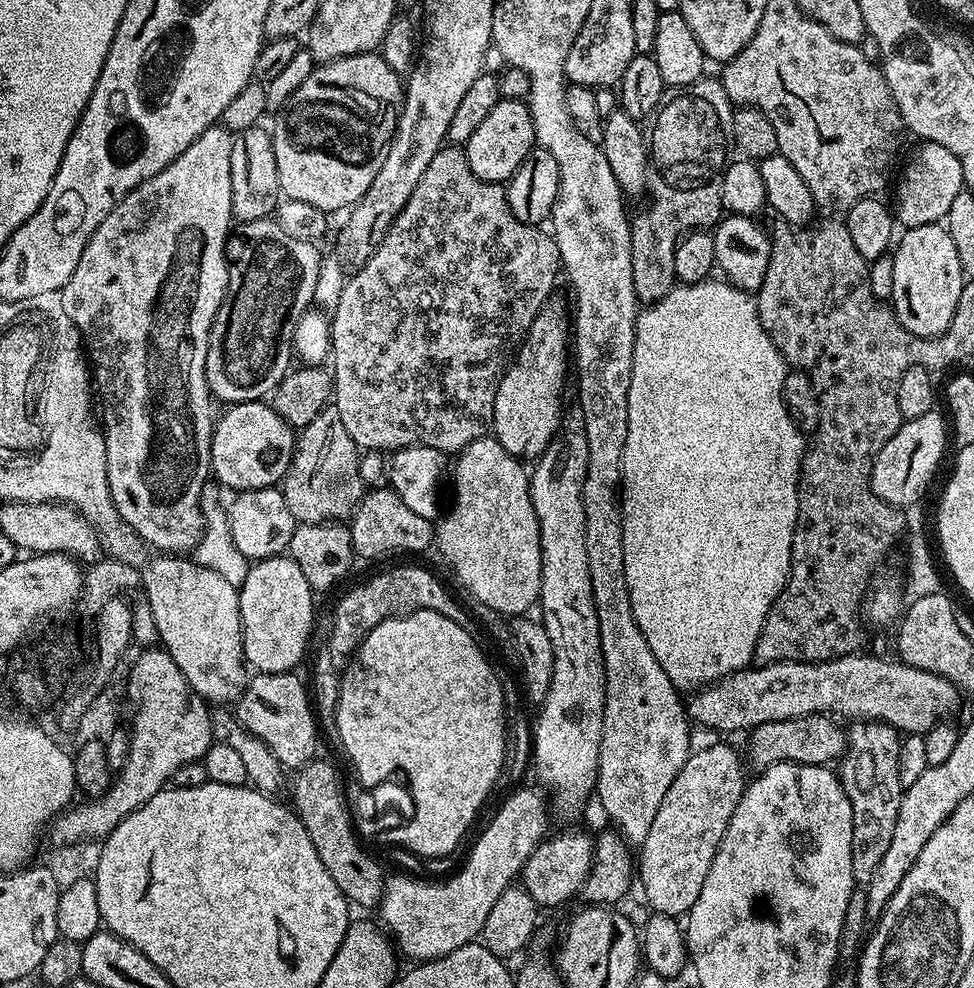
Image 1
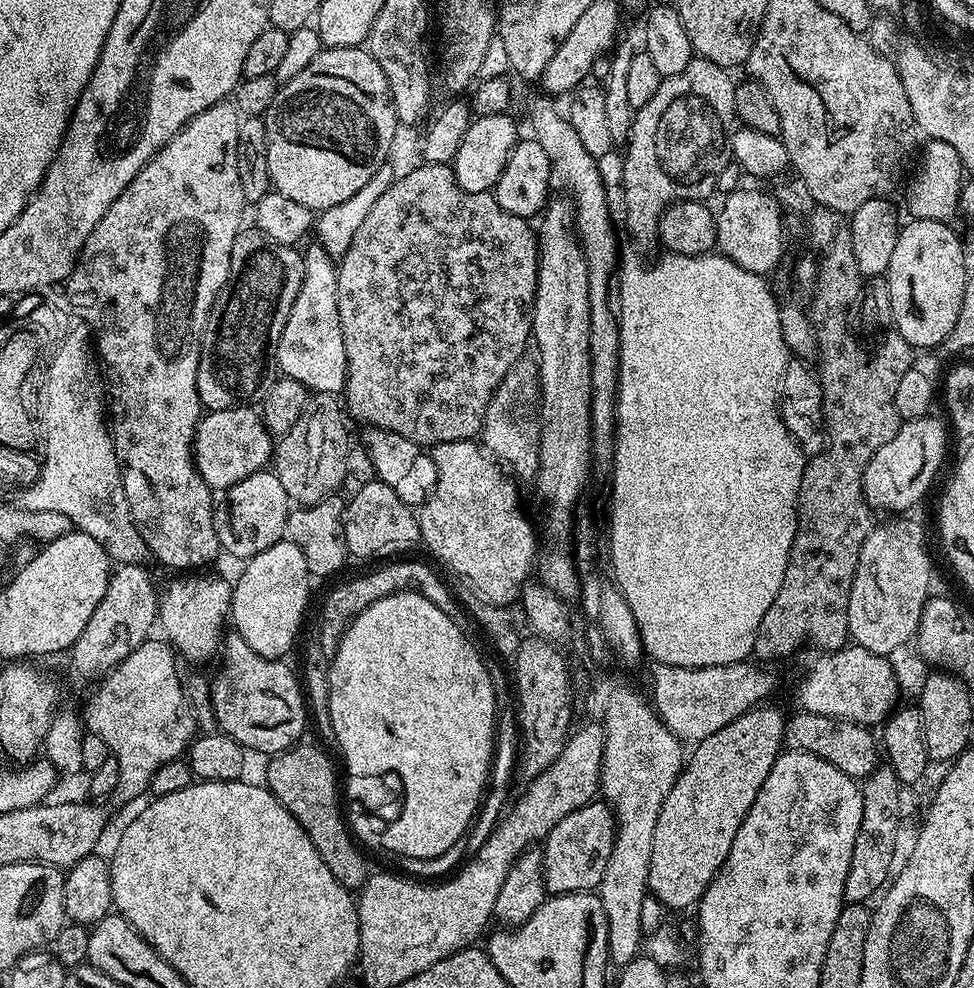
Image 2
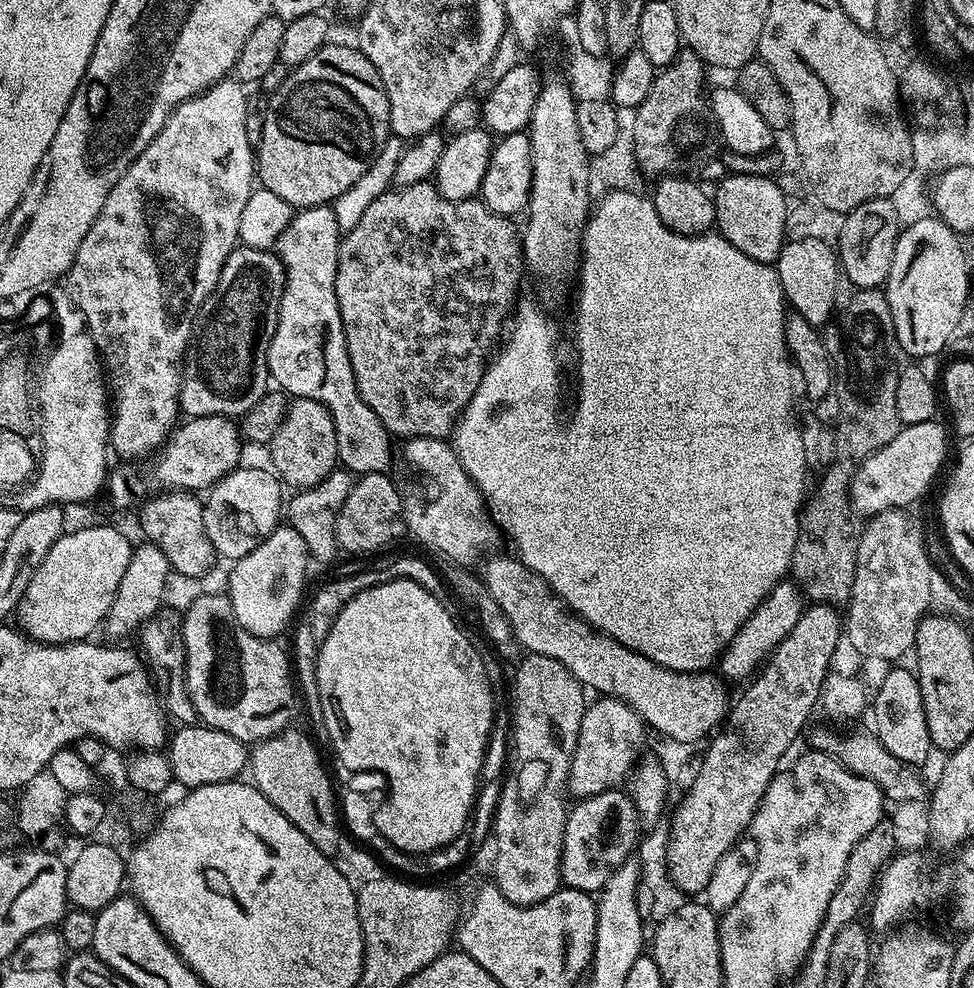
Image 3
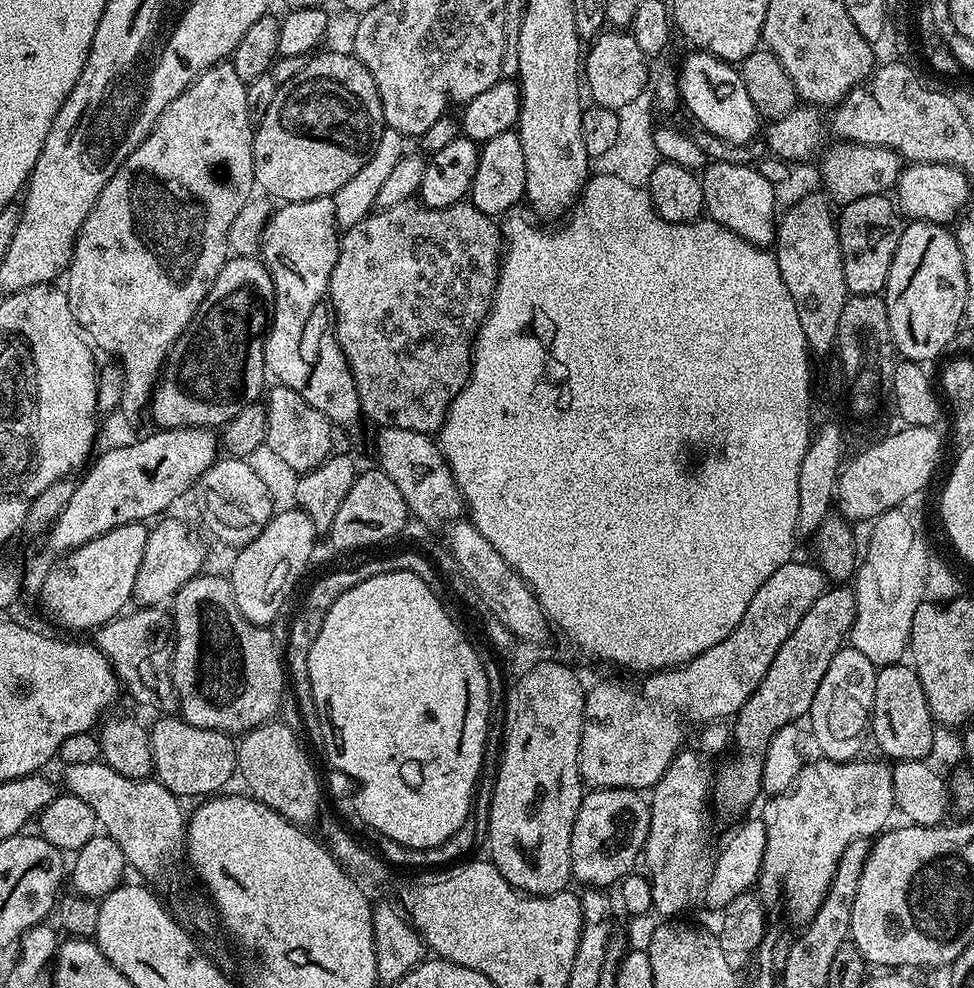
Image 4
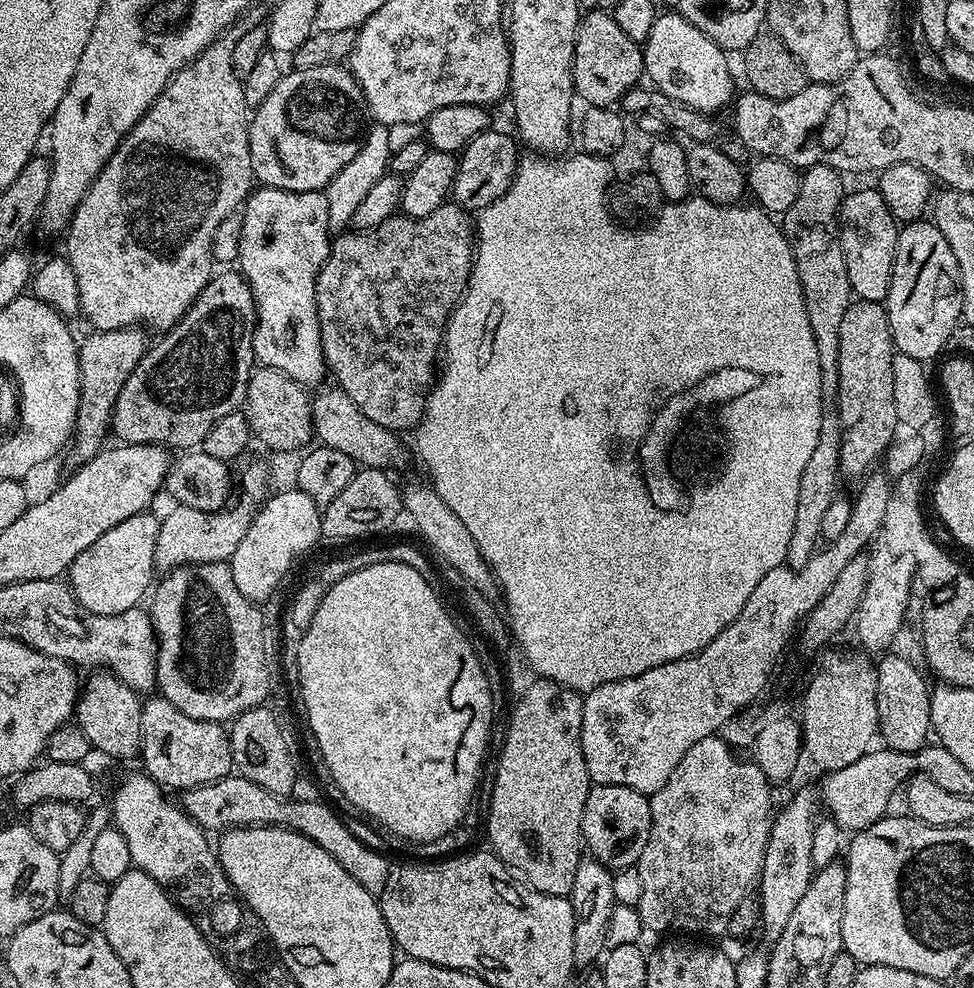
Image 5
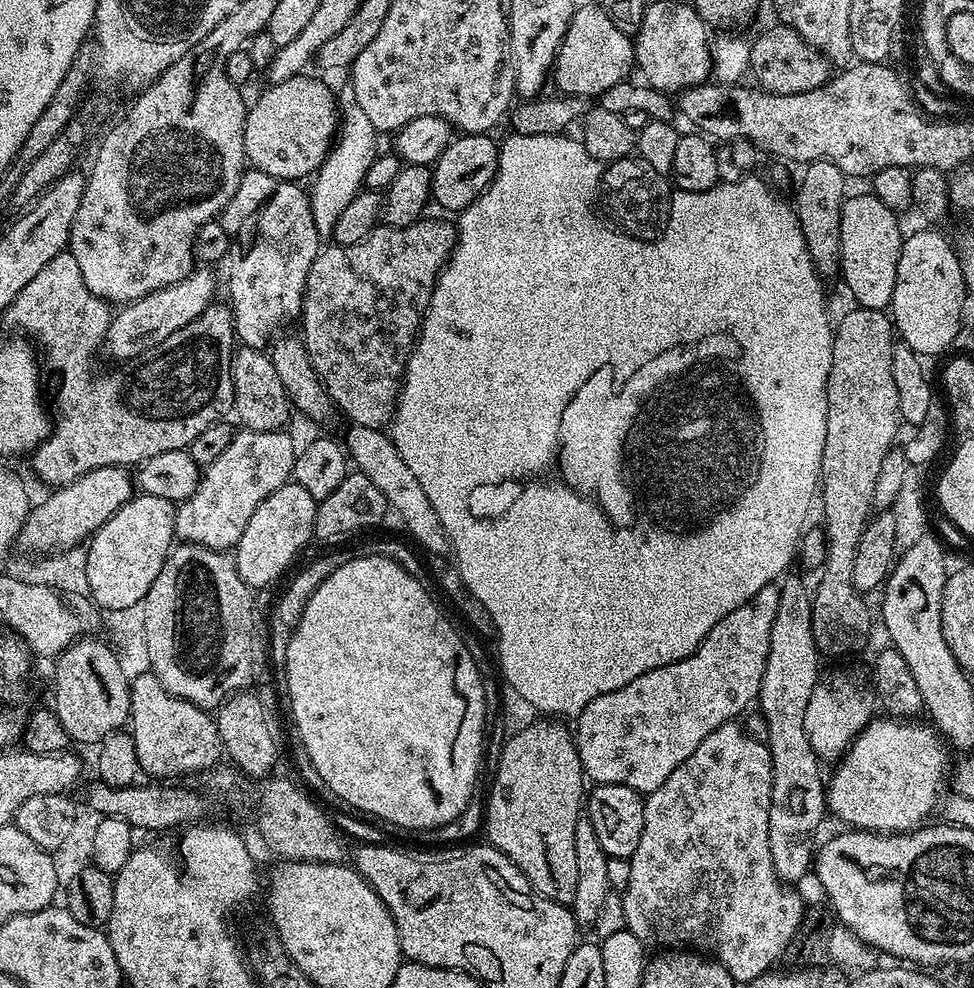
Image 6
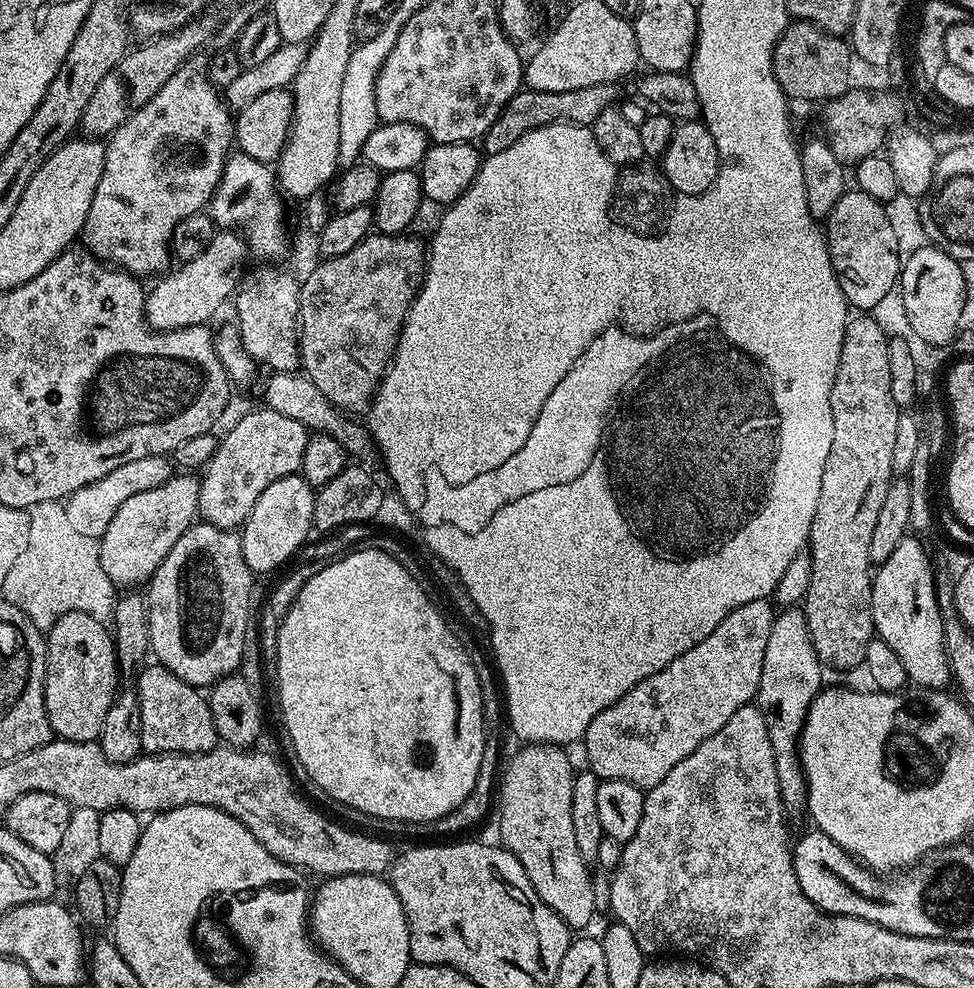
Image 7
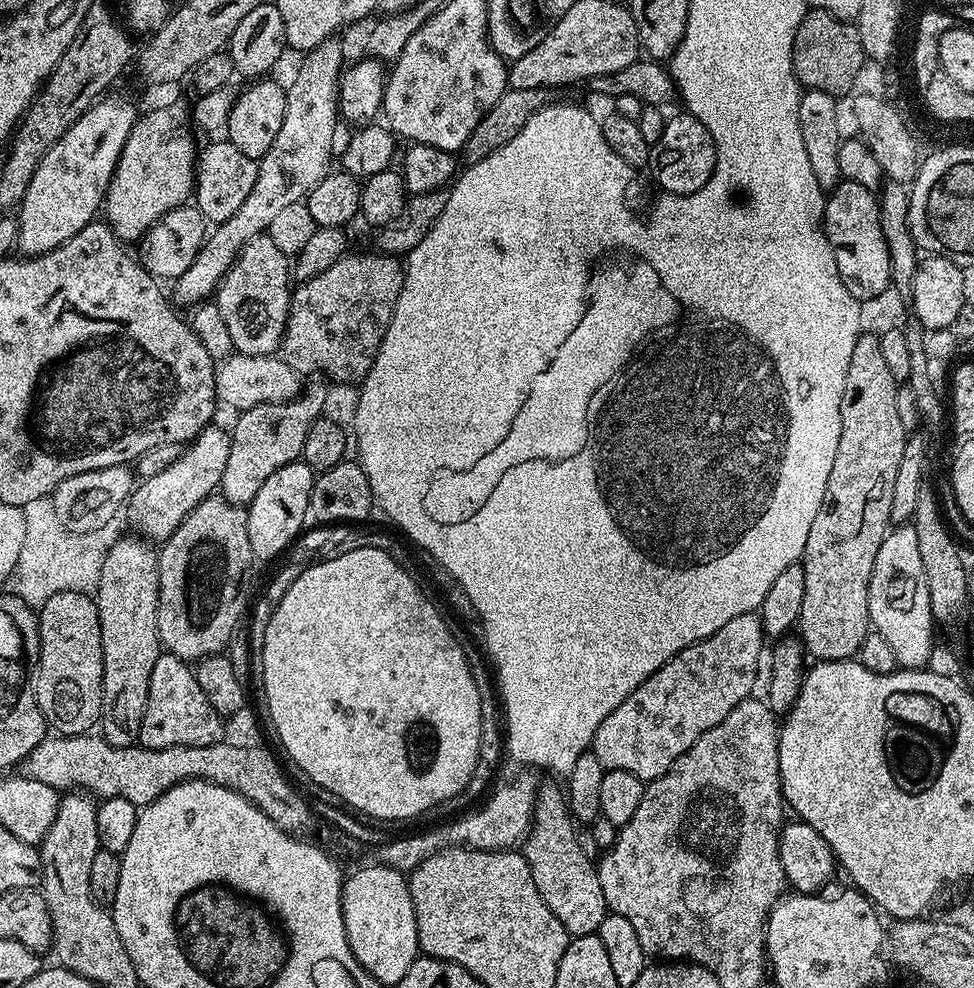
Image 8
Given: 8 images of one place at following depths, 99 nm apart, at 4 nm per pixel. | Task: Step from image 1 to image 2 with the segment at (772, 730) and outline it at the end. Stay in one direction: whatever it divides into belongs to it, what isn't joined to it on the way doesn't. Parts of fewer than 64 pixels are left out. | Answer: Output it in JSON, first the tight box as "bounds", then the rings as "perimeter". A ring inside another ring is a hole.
{"bounds":[784,711,878,778],"perimeter":[[[797,711],[797,716],[789,715],[784,725],[784,744],[794,752],[809,752],[842,770],[853,778],[867,778],[876,771],[878,761],[878,740],[871,736],[869,729],[849,720],[839,720],[833,716],[823,716],[813,712]]]}

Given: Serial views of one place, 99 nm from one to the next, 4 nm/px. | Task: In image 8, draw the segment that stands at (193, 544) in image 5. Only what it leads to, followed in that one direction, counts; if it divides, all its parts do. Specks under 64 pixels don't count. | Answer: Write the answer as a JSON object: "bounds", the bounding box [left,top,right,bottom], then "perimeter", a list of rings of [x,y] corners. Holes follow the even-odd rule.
{"bounds":[219,384,329,506],"perimeter":[[[312,384],[309,388],[307,385],[292,400],[245,408],[237,415],[240,417],[236,425],[230,428],[230,459],[226,462],[226,471],[222,474],[219,487],[225,500],[241,506],[251,504],[254,494],[262,490],[262,482],[266,482],[274,470],[282,470],[282,466],[293,464],[303,457],[310,426],[325,415],[324,403],[328,400],[329,385],[324,384]]]}

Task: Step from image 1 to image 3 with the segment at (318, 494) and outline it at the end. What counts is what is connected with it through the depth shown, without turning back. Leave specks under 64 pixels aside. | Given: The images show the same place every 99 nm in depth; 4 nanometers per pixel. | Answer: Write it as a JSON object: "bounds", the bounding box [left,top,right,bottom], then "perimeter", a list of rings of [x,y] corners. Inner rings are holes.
{"bounds":[270,399,340,490],"perimeter":[[[293,399],[288,405],[282,426],[278,426],[278,434],[274,434],[270,451],[275,475],[292,490],[314,486],[331,472],[337,471],[340,458],[338,438],[326,406],[313,400]]]}

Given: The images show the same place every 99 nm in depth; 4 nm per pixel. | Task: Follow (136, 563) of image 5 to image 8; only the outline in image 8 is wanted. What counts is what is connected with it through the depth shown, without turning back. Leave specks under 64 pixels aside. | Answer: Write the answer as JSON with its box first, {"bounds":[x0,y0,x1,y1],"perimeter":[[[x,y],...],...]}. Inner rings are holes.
{"bounds":[126,427,232,542],"perimeter":[[[216,427],[203,428],[195,440],[185,447],[178,462],[154,474],[154,478],[143,478],[135,485],[126,511],[131,527],[137,533],[156,542],[167,540],[207,496],[219,489],[226,462],[230,459],[232,437],[225,429],[223,432]]]}

